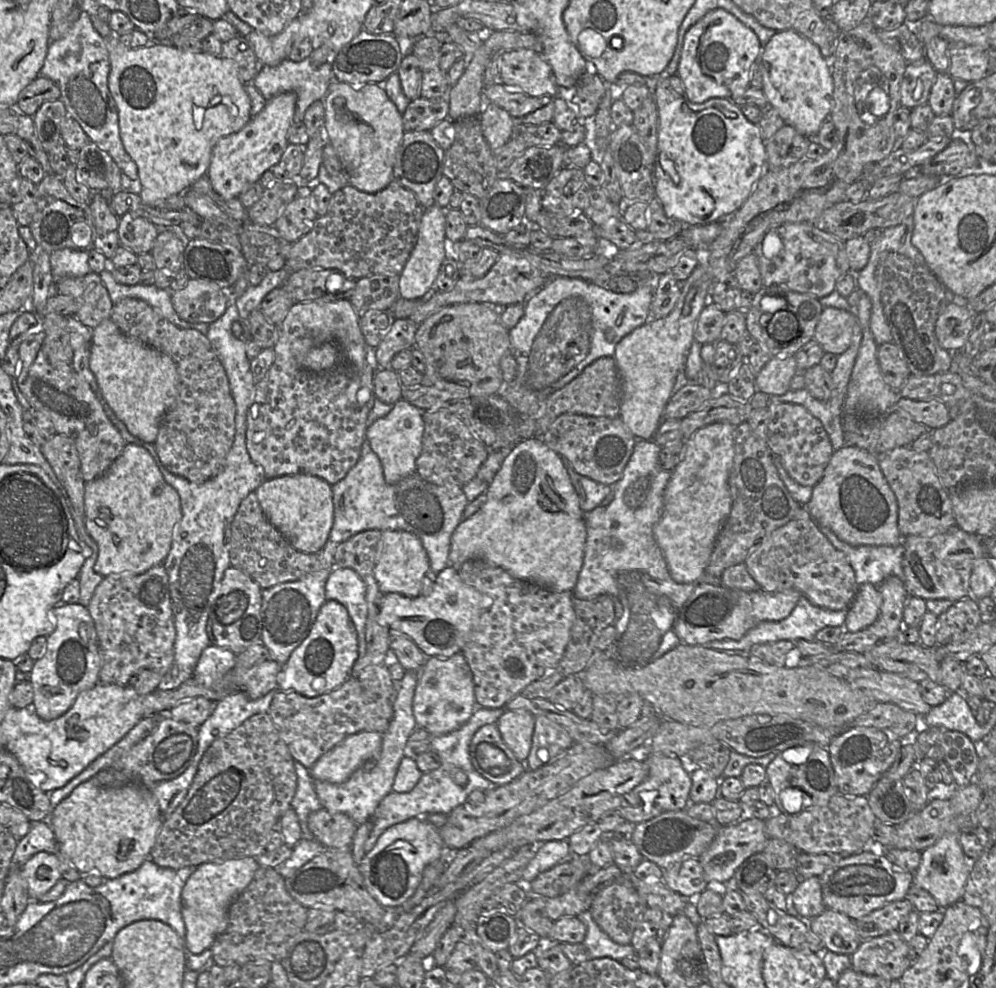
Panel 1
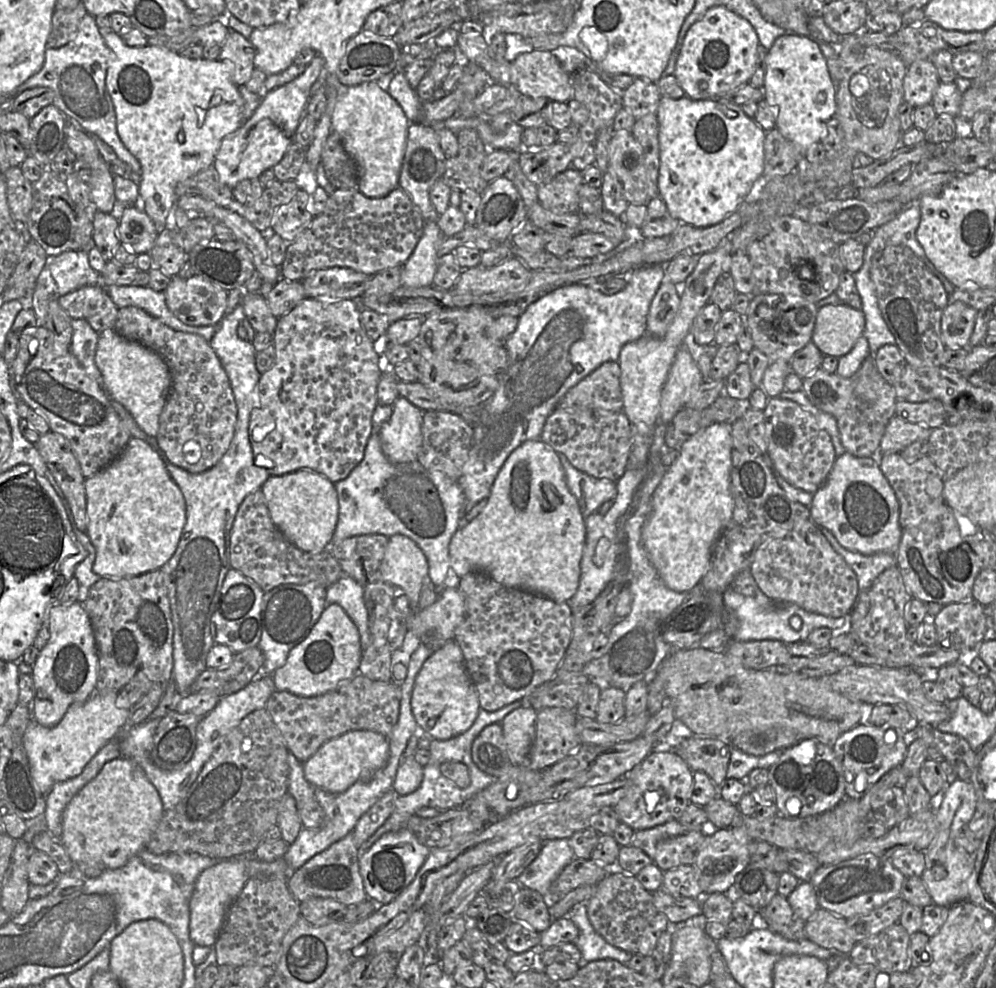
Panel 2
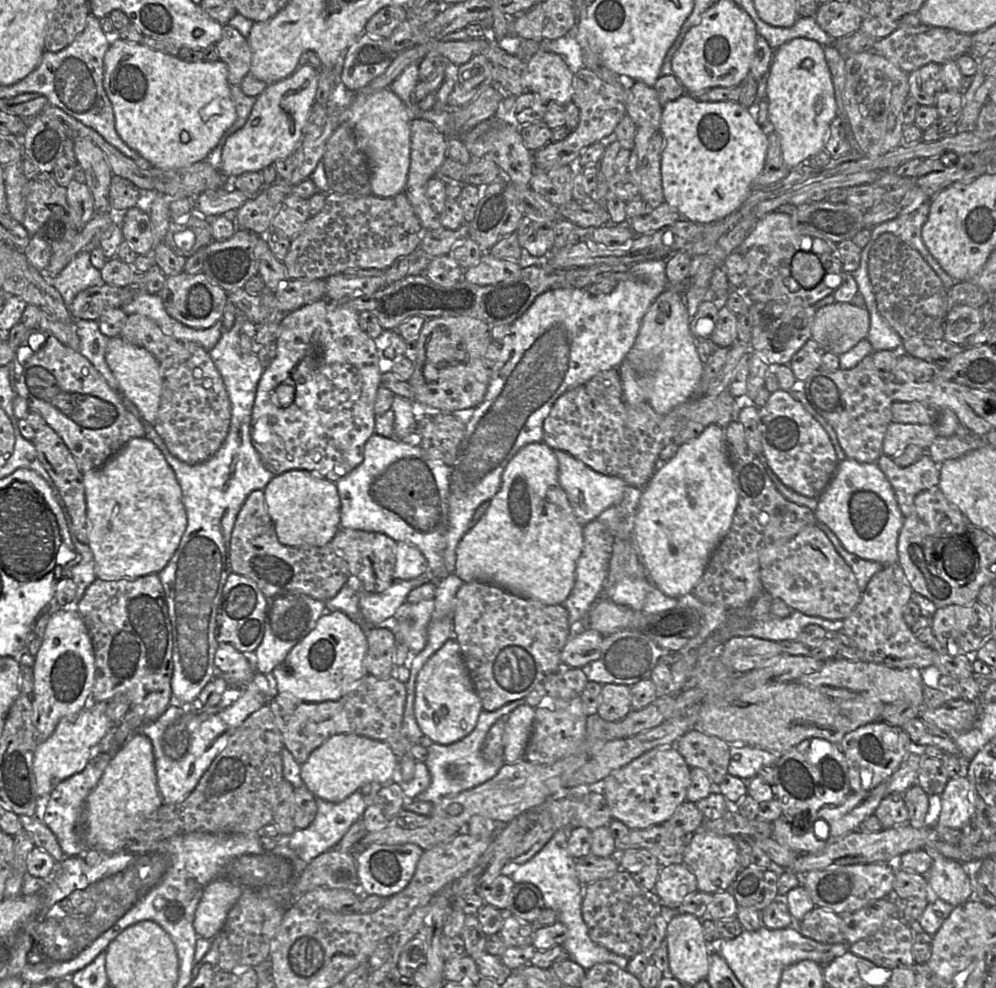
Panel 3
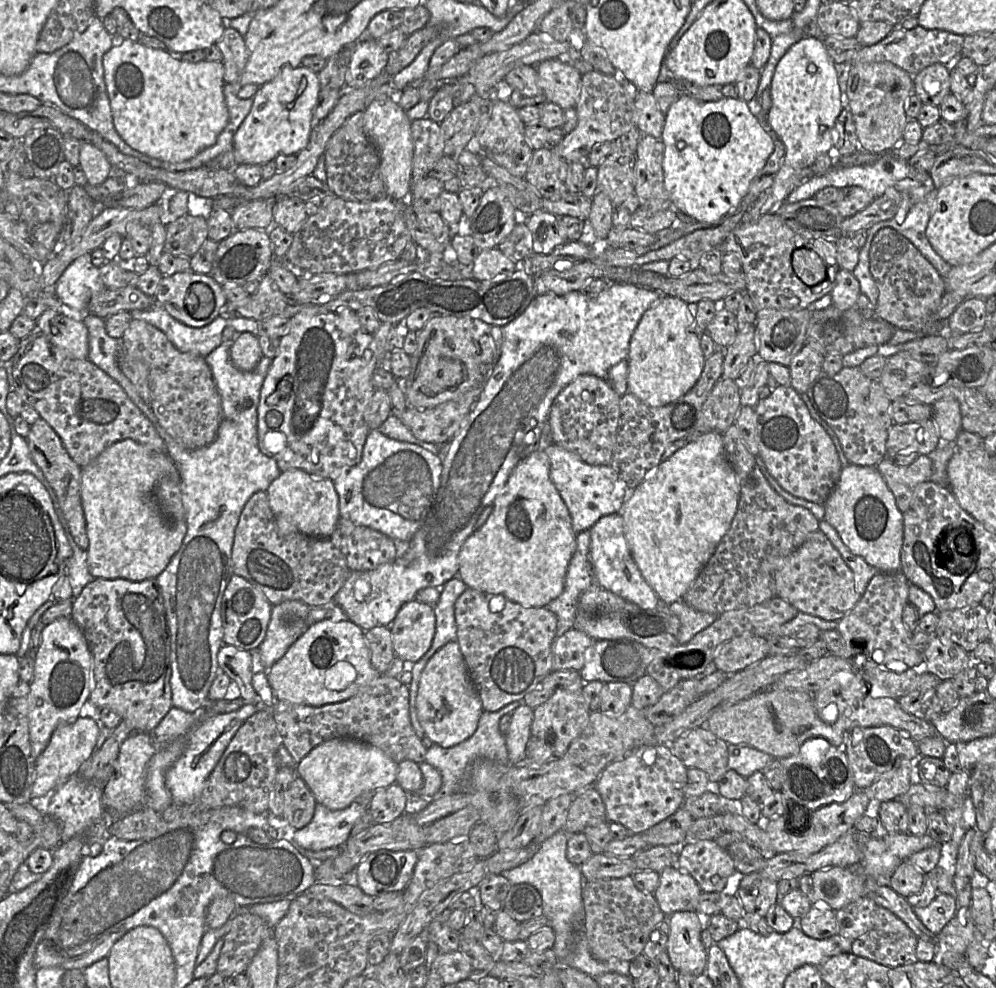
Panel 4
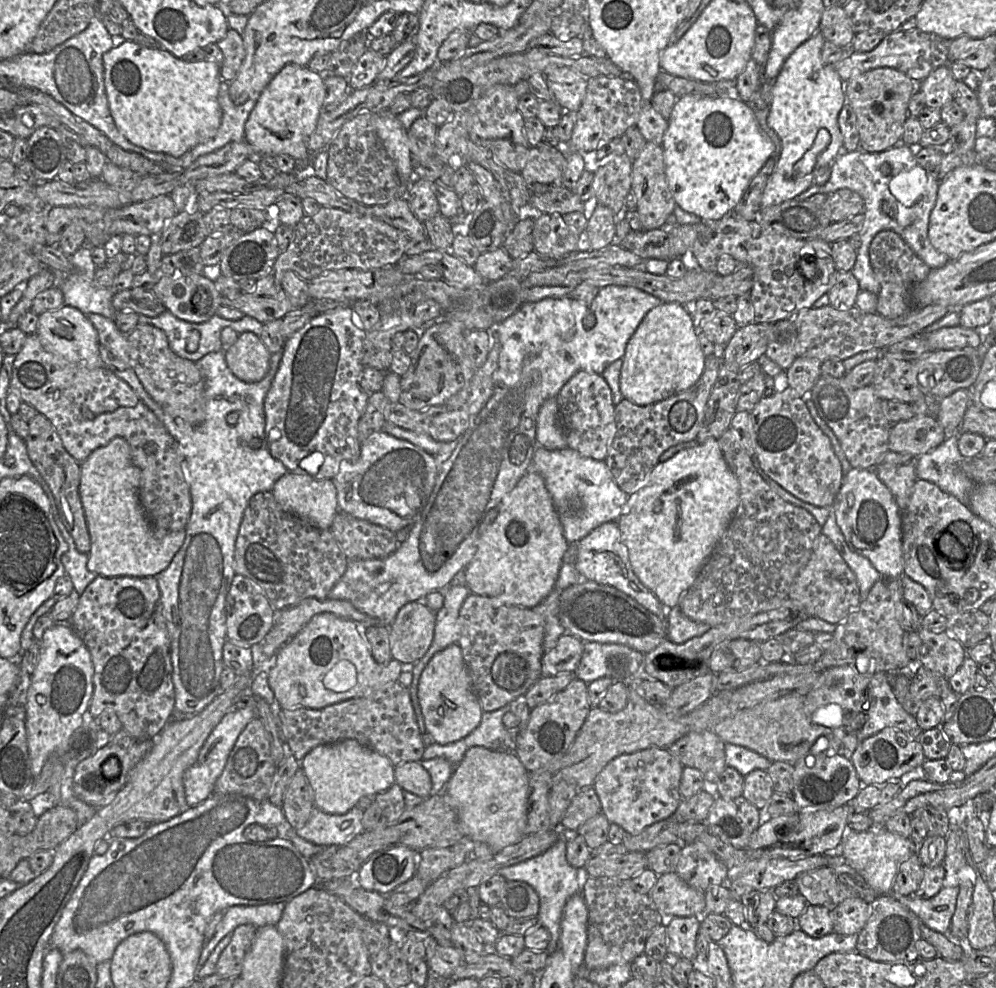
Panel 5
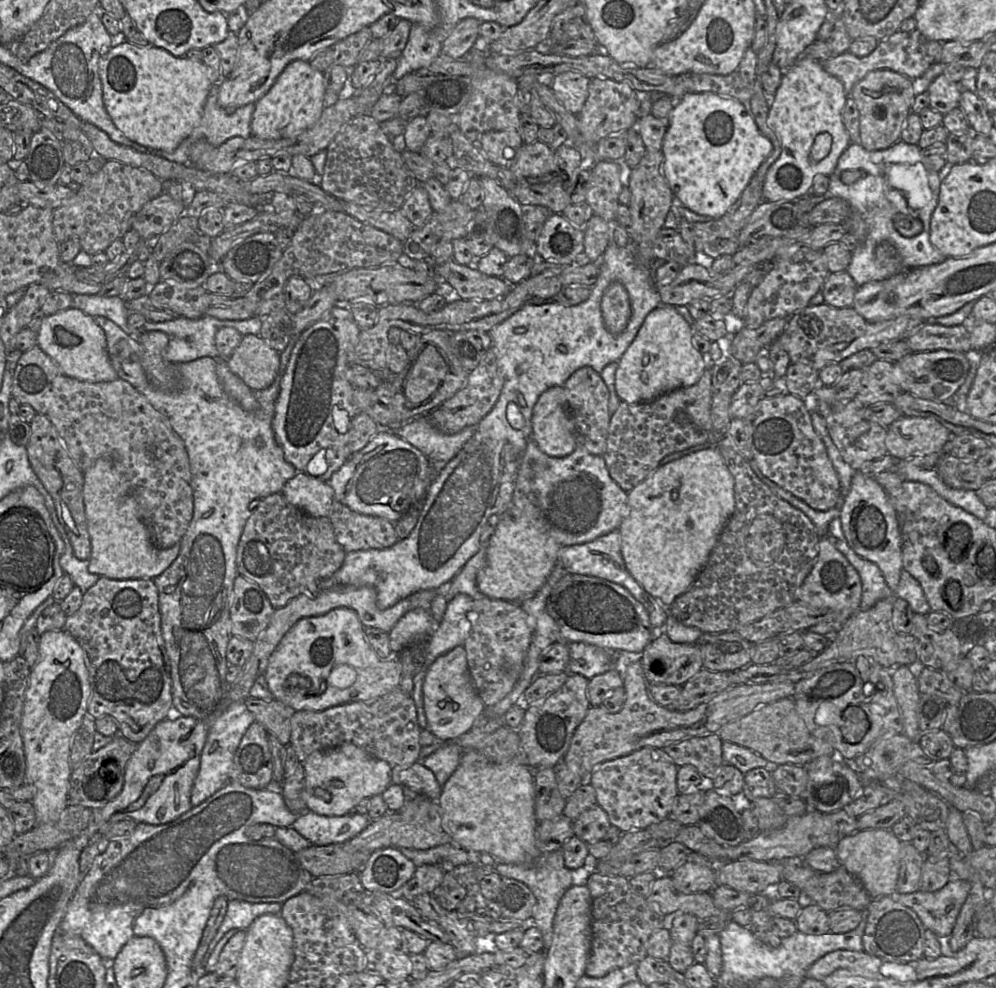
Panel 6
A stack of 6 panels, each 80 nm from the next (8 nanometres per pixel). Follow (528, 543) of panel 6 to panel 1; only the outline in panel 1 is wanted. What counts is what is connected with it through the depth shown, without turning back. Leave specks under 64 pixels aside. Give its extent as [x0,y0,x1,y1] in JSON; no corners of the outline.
[449,437,586,592]

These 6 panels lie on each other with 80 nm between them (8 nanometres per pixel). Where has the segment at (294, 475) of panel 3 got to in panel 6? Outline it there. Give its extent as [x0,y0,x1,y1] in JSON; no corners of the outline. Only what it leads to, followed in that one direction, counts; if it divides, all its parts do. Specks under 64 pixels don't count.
[281,472,335,517]

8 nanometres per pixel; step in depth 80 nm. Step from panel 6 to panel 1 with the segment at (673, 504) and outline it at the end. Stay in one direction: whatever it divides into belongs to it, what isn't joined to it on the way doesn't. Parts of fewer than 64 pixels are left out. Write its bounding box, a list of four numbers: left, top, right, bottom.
[653,422,735,584]

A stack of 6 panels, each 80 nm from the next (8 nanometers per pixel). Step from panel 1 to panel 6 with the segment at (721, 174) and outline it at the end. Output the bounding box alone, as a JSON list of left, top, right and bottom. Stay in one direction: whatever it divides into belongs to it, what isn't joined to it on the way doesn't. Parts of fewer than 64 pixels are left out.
[662,92,773,219]

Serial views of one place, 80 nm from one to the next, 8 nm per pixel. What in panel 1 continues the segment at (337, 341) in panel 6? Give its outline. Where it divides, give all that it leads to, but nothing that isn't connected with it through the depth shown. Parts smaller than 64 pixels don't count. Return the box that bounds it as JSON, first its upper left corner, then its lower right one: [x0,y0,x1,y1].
[246,299,378,486]

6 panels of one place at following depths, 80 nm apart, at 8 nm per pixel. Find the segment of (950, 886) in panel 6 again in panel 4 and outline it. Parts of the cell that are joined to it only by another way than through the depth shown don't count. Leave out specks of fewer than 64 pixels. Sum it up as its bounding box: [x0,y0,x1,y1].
[913,893,957,935]

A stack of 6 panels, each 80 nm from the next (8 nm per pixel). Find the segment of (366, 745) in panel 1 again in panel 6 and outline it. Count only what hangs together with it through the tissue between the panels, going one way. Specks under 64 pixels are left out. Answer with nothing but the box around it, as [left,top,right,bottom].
[301,742,392,816]

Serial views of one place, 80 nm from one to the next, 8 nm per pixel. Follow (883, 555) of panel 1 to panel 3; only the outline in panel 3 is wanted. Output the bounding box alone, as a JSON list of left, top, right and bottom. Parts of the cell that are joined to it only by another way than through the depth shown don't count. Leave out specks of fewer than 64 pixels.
[816,522,884,593]

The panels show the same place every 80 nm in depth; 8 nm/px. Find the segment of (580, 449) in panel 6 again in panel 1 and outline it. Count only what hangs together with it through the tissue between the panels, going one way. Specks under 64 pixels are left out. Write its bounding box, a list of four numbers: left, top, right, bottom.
[559,455,612,512]

